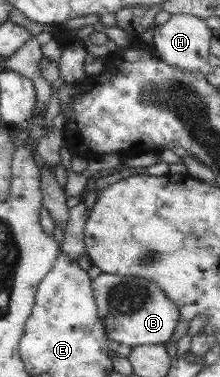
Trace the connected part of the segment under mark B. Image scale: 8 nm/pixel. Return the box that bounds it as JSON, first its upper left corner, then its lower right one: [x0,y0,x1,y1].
[92,273,181,347]

